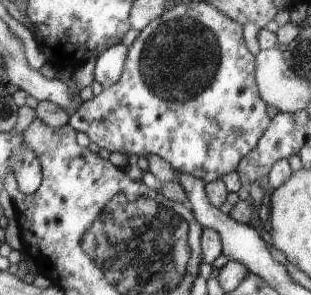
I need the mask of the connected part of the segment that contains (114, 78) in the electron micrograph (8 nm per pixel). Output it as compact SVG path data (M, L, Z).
M124 44L110 46L104 53L95 59L94 79L103 88L110 87L120 81L124 73L124 64L128 55L128 47Z

